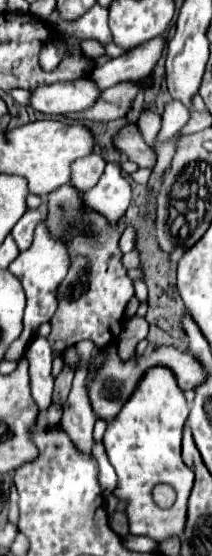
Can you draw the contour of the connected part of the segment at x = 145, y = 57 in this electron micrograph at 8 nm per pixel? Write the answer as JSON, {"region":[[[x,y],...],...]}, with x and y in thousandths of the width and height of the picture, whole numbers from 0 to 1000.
{"region":[[[764,65],[679,76],[670,83],[632,86],[613,97],[509,108],[491,119],[462,119],[434,129],[434,147],[453,147],[472,162],[500,162],[566,147],[670,144],[717,129],[726,115],[774,97],[774,86],[783,86],[783,72]]]}

